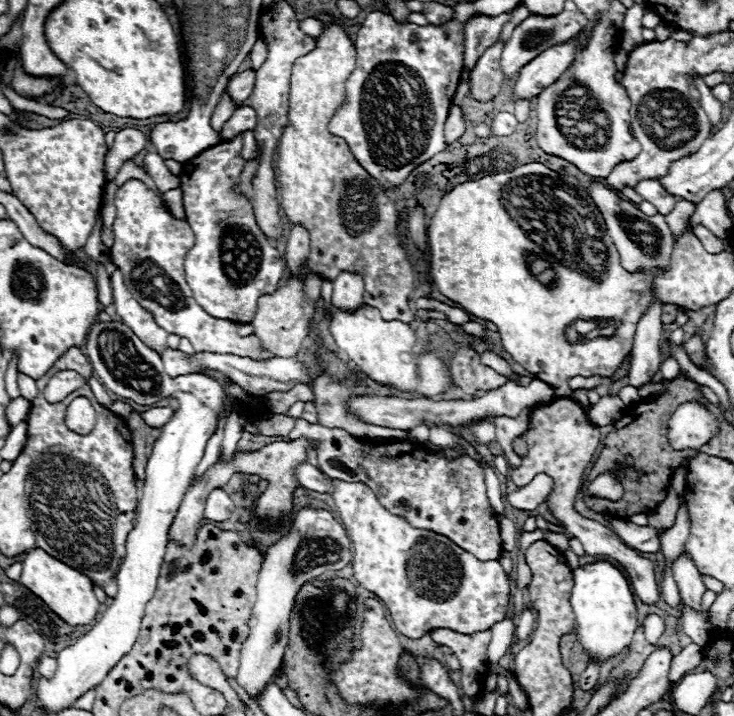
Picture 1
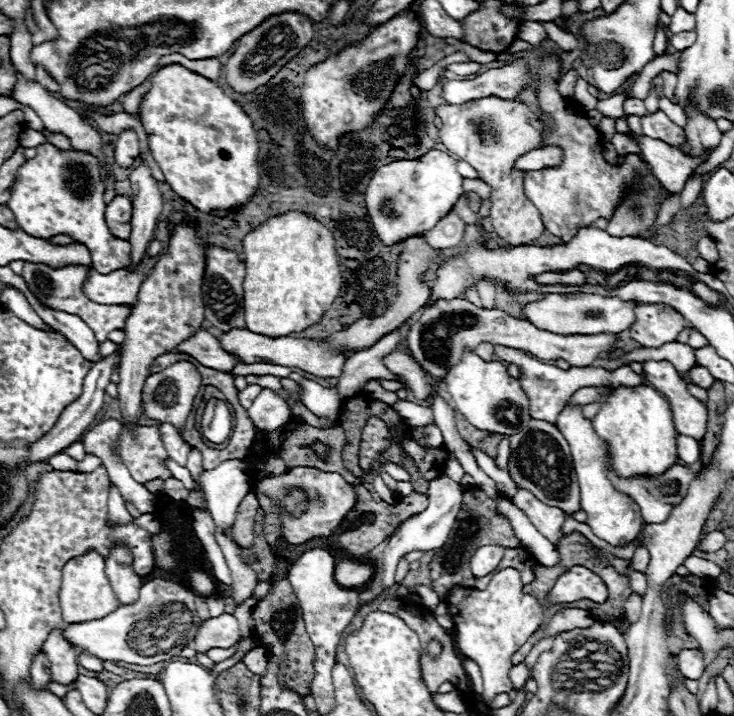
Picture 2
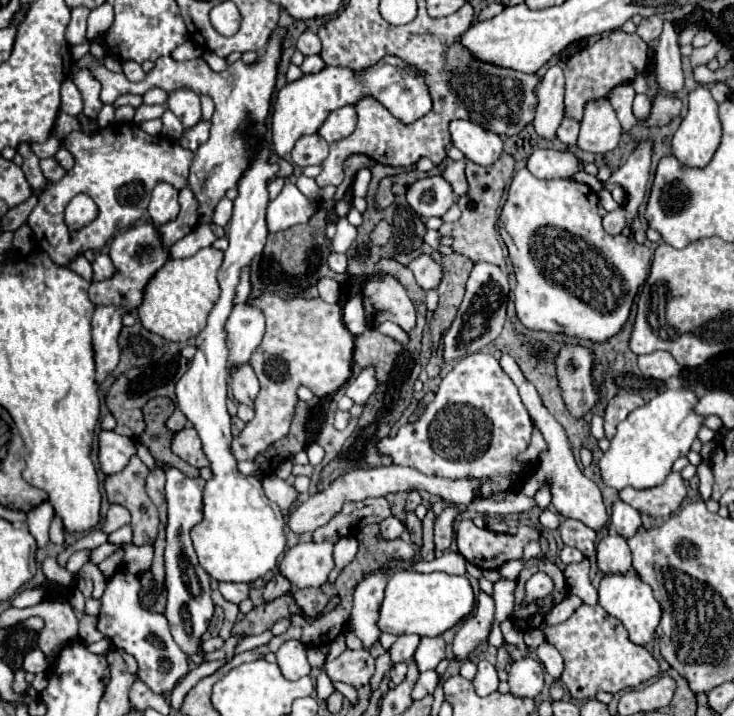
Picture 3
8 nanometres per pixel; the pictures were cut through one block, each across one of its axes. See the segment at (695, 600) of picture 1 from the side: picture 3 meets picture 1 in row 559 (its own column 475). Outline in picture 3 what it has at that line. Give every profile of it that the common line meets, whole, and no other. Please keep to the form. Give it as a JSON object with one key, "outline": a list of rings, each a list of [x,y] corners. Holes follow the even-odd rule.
{"outline":[[[480,660],[478,662],[478,674],[476,678],[472,680],[478,696],[488,696],[492,692],[498,690],[498,674],[496,674],[496,668],[488,662],[488,660]]]}

